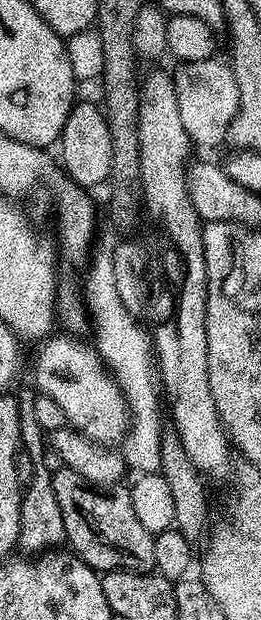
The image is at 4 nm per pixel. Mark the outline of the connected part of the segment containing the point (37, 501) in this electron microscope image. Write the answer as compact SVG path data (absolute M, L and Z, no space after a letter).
M28 390L19 391L20 404L20 441L23 453L32 458L36 465L33 468L33 479L23 487L20 495L20 540L19 549L28 556L39 556L53 548L65 545L62 512L58 509L58 500L54 497L53 471L42 466L41 461L46 454L46 431L38 424L38 416L34 412L34 394Z

